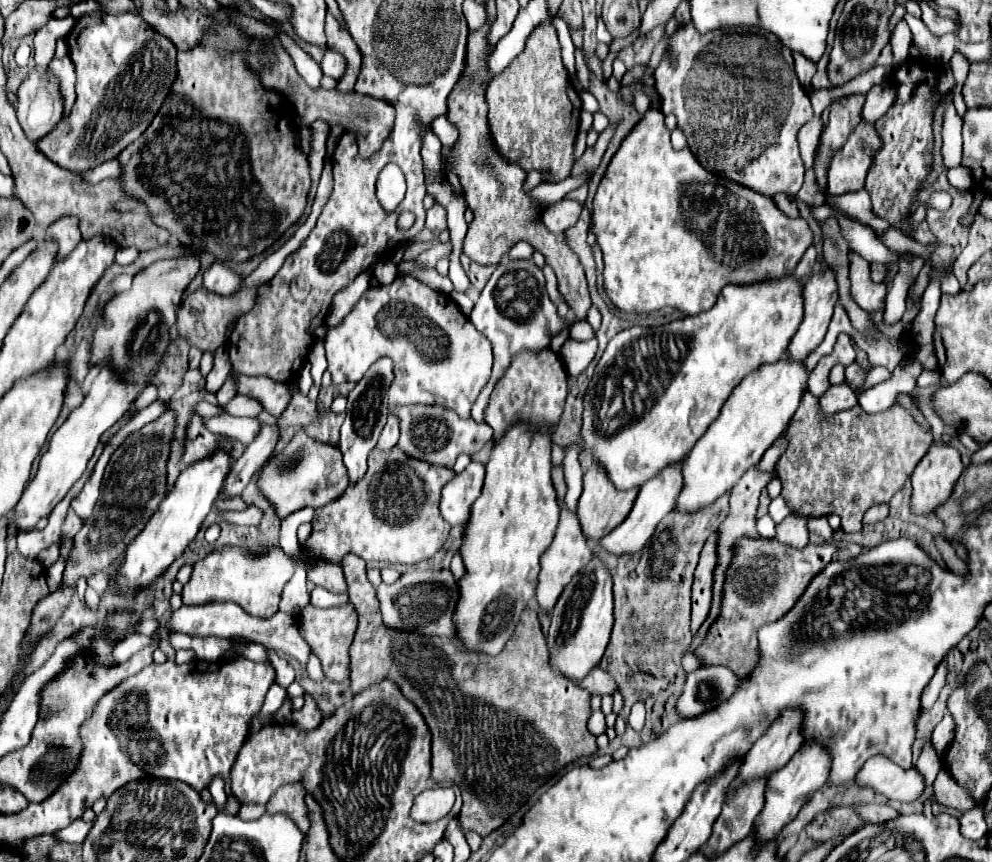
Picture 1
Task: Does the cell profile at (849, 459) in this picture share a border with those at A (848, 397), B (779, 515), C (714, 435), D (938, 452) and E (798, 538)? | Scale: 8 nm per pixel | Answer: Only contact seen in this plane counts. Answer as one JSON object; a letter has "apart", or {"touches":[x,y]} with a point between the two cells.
{"A":{"touches":[835,412]},"B":{"touches":[786,503]},"C":{"touches":[796,410]},"D":{"touches":[920,460]},"E":{"touches":[800,514]}}

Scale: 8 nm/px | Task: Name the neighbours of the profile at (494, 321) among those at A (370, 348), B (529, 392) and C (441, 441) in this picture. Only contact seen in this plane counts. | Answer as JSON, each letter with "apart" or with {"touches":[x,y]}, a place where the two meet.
{"A":{"touches":[492,359]},"B":{"touches":[504,373]},"C":{"touches":[475,420]}}

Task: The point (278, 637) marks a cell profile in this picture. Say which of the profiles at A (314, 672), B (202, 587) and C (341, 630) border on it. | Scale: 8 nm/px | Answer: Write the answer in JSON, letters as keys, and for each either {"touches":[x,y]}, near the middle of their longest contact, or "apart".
{"A":{"touches":[307,660]},"B":{"touches":[237,605]},"C":{"touches":[304,638]}}

